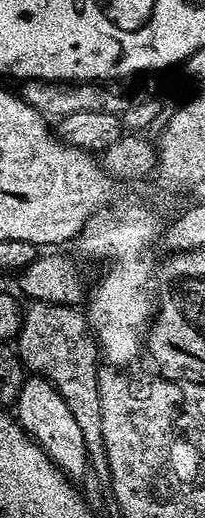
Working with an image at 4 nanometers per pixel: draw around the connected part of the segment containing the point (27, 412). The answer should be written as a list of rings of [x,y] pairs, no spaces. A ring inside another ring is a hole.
[[[31,374],[22,383],[16,404],[16,422],[44,449],[44,453],[62,470],[63,475],[78,481],[82,474],[87,474],[88,452],[84,433],[80,433],[76,417],[72,417],[68,405],[64,405],[64,397],[60,397],[57,389],[41,375]]]

